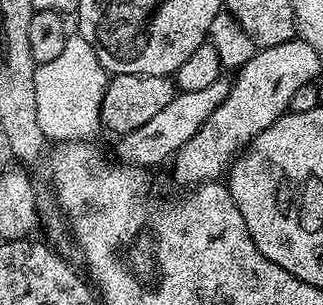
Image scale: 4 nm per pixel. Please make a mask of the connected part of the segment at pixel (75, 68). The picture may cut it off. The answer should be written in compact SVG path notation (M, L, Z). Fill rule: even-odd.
M78 34L69 35L66 47L58 58L39 65L34 74L34 98L38 102L38 126L42 126L45 137L55 142L88 142L96 131L101 131L100 107L104 91L110 79L109 73L98 62L96 48Z

